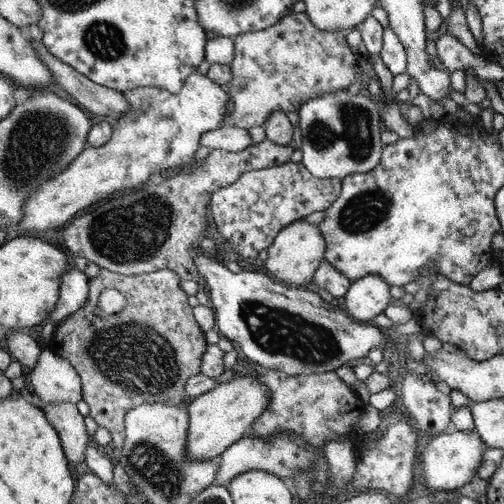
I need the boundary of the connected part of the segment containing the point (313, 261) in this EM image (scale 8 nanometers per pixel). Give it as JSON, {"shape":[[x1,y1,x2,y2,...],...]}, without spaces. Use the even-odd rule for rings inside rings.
{"shape":[[304,218,288,224,288,227,284,227,279,232,275,242,267,248,266,270,272,278,282,282,284,286,309,287,314,272,316,272,326,254,327,242,324,240,324,234,320,232,320,228,316,224,308,224,308,222,302,222,302,220]]}

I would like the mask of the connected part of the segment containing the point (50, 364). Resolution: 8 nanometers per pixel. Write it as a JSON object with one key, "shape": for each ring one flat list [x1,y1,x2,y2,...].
{"shape":[[49,347,42,348,36,366,30,373,30,384,43,404,82,400,81,380,76,368]]}

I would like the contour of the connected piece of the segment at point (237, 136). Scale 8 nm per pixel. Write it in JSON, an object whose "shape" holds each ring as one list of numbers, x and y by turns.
{"shape":[[227,125,218,128,218,130,206,132,204,136,200,137,200,146,206,146,210,150,242,152,248,146,252,146,252,138,250,138,248,129]]}

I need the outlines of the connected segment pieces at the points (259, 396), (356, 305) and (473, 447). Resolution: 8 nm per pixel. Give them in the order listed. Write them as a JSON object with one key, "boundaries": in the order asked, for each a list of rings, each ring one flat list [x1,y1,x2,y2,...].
{"boundaries":[[[250,374,221,379,210,392,197,399,187,400,191,421,188,431,188,458,192,462,218,459,232,444,254,432,254,423,267,410,270,400,272,396,266,384,260,384,256,376]],[[365,276,355,280,339,301,350,318,357,322,370,322,394,301,390,284,380,276]],[[458,430,451,434,442,433,430,440,428,446,420,454,420,472,417,480,428,486,431,491,454,491,468,484,478,474,482,463,482,456,487,447,476,430]]]}

